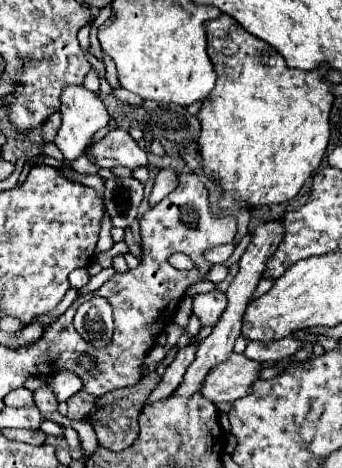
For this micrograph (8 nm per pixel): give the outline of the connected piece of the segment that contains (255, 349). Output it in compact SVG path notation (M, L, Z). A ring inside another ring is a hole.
M288 336L278 342L248 342L244 356L258 362L278 362L296 354L300 348L302 348L302 340Z

